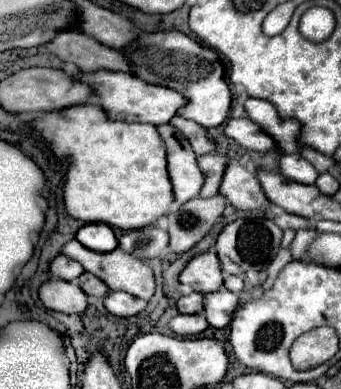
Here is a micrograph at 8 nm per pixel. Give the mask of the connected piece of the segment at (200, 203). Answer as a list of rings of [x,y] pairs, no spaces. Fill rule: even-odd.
[[[192,198],[182,204],[176,212],[168,214],[168,234],[170,234],[170,252],[182,254],[198,244],[214,226],[214,222],[224,212],[224,198]]]

